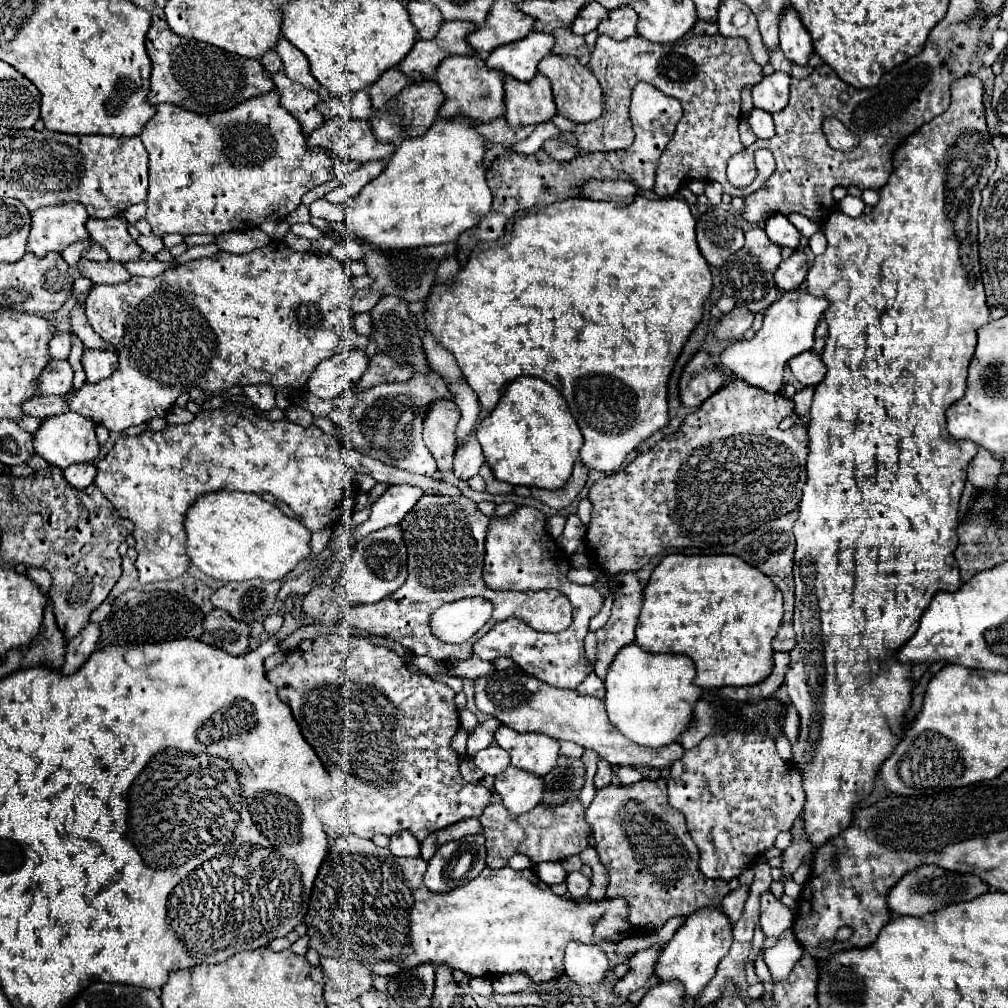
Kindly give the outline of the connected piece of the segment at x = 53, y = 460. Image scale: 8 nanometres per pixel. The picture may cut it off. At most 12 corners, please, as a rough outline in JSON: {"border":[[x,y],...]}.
{"border":[[78,413],[52,415],[34,453],[66,469],[98,457],[94,423]]}

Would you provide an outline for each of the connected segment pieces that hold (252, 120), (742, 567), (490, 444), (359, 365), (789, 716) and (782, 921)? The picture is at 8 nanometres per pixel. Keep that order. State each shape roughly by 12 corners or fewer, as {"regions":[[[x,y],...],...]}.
{"regions":[[[278,89],[158,105],[154,235],[282,221],[332,179]],[[666,555],[636,643],[702,689],[772,671],[782,593],[734,555]],[[528,375],[476,437],[496,479],[566,483],[584,443],[562,393]],[[364,351],[332,355],[316,365],[306,391],[334,399],[368,367]],[[790,705],[786,711],[784,735],[792,745],[798,743],[800,717]],[[770,891],[762,895],[759,920],[766,937],[792,925],[792,911]]]}

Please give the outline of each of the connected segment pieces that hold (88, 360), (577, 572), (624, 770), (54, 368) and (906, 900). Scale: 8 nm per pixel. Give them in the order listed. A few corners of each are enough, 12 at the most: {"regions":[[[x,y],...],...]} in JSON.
{"regions":[[[86,349],[86,381],[98,383],[116,371],[112,349]],[[588,567],[570,569],[568,579],[578,585],[592,585],[594,573]],[[618,767],[622,785],[630,785],[642,779],[642,775],[632,767]],[[50,361],[36,379],[40,397],[72,387],[68,361]],[[936,865],[908,871],[890,891],[896,915],[922,917],[988,891],[976,875]]]}

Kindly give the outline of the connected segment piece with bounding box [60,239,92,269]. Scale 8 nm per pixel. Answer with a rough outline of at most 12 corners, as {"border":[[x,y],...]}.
{"border":[[82,239],[66,247],[60,255],[72,269],[90,249],[92,239]]}

